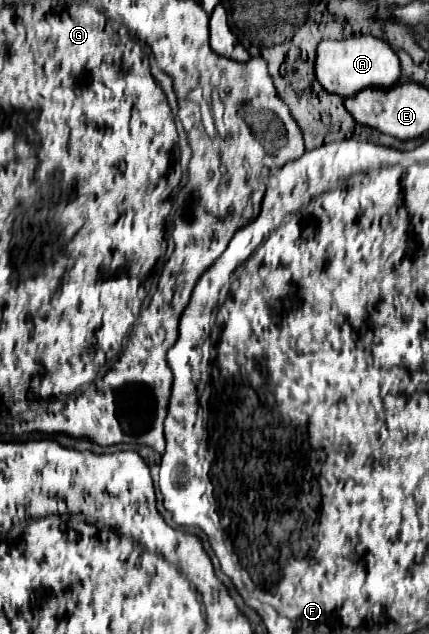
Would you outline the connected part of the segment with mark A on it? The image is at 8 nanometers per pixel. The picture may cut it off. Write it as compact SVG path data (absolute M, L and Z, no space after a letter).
M351 37L341 41L321 41L315 55L315 77L327 93L341 97L357 95L367 85L389 87L401 77L401 67L395 51L381 39L375 37Z

